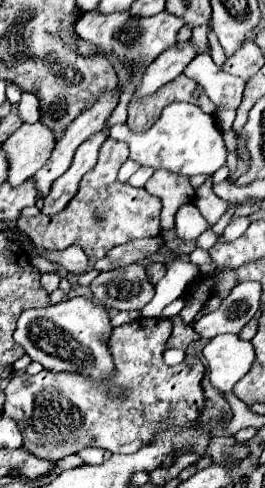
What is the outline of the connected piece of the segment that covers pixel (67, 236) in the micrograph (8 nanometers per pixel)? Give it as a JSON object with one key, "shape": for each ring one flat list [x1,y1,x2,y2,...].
{"shape":[[107,138,99,152,99,162,91,168,81,184,75,198,55,216,37,214,33,218,21,216,17,220,17,228,23,230,33,244,45,250,65,250,73,244,81,246,87,256,101,258,111,248,119,244,127,244,137,238,153,238,161,232,159,228,159,212,161,200,151,196,147,190,137,190,131,184,117,182,117,172,121,164,129,158,129,148,125,142,117,142]]}

